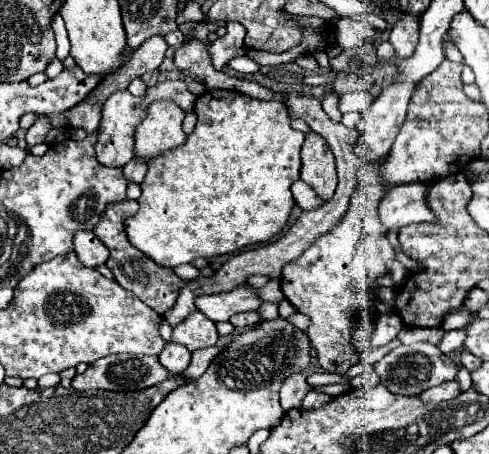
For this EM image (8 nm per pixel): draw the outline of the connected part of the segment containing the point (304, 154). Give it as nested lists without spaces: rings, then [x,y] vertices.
[[[309,131],[301,149],[301,179],[311,185],[319,197],[329,201],[337,187],[335,155],[331,153],[325,139]]]

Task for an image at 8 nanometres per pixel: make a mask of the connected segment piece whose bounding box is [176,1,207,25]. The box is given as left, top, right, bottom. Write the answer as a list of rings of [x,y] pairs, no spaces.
[[[194,1],[189,2],[185,10],[177,15],[177,24],[180,25],[187,21],[207,21],[207,15],[202,12],[200,5]]]

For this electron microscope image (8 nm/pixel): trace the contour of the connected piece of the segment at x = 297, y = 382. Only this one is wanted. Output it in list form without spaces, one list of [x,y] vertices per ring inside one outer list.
[[[291,375],[281,387],[281,407],[287,413],[289,409],[299,409],[303,397],[311,391],[311,385],[305,381],[305,375]]]

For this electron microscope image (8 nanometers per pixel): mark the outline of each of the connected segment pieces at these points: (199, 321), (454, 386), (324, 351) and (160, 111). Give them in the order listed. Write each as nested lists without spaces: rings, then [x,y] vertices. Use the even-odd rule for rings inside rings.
[[[201,311],[189,315],[185,321],[181,321],[171,335],[173,343],[181,343],[185,345],[189,351],[195,349],[203,349],[203,347],[211,347],[215,345],[219,339],[215,323],[205,317]]]
[[[453,379],[453,381],[447,381],[447,383],[441,383],[441,385],[435,385],[427,391],[423,391],[423,395],[419,395],[423,401],[433,401],[433,403],[441,403],[441,401],[449,401],[449,399],[455,399],[457,395],[461,393],[461,387],[459,387],[459,381]]]
[[[369,163],[367,167],[363,167],[363,171],[359,171],[359,185],[351,197],[349,209],[347,213],[341,217],[341,221],[327,233],[319,235],[305,251],[303,255],[299,255],[297,259],[289,261],[283,267],[283,275],[281,275],[281,289],[285,293],[285,297],[297,307],[297,311],[305,313],[311,317],[311,325],[307,329],[307,335],[311,337],[313,347],[317,349],[317,359],[319,365],[325,371],[337,371],[337,373],[347,373],[349,367],[353,367],[359,361],[359,351],[355,349],[353,341],[353,333],[355,333],[355,317],[357,313],[361,313],[365,307],[367,309],[377,309],[377,285],[381,277],[389,277],[389,269],[387,263],[395,261],[395,251],[389,245],[389,241],[385,239],[387,229],[381,227],[379,217],[377,217],[377,205],[383,199],[385,191],[383,187],[379,187],[379,183],[375,183],[375,167],[377,163]],[[361,281],[365,285],[365,289],[359,289],[355,283]]]
[[[153,101],[147,109],[147,117],[135,131],[135,155],[149,161],[157,153],[181,145],[187,139],[181,129],[183,117],[185,111],[175,101]]]

